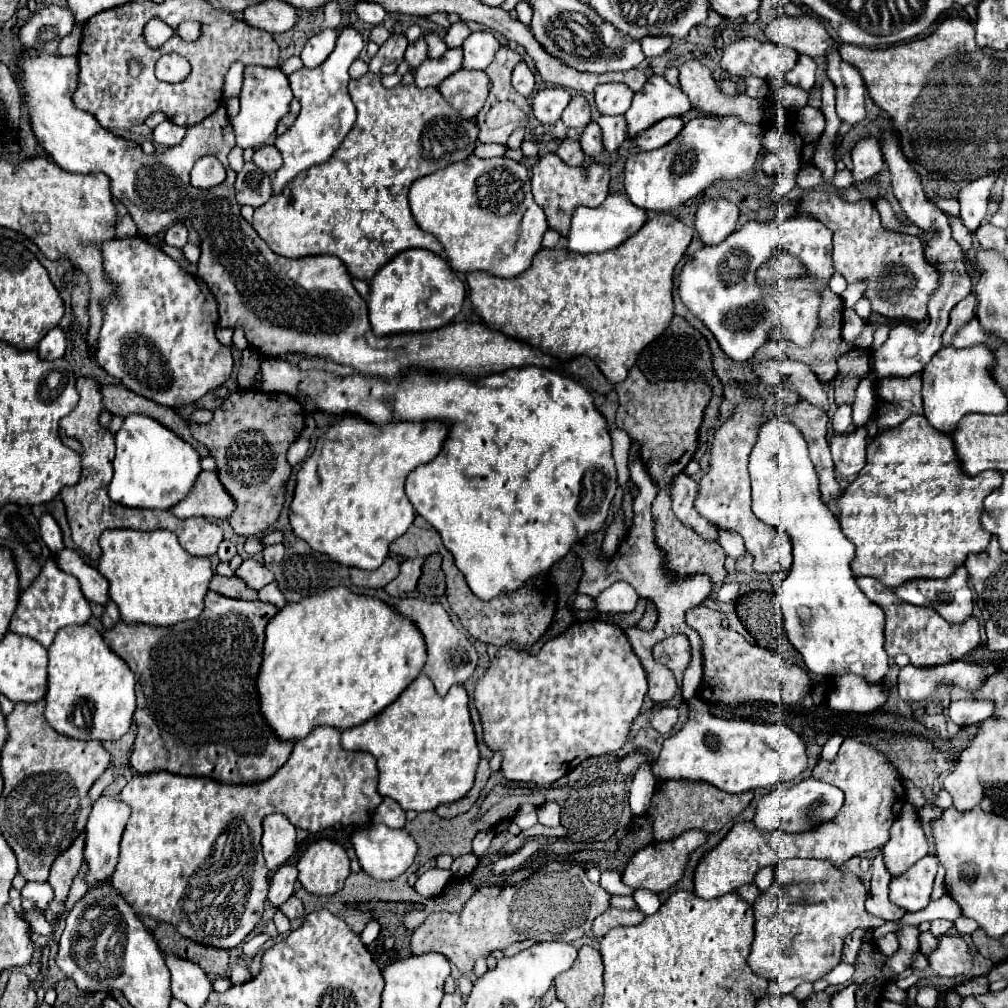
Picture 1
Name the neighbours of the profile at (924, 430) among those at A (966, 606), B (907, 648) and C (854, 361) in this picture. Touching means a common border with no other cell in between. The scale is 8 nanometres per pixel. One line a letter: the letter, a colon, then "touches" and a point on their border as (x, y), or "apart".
A: touches (928, 577)
B: touches (876, 579)
C: apart

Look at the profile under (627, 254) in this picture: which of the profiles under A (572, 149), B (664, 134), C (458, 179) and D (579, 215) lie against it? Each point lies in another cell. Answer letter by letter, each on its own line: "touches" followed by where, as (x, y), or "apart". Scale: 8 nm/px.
A: apart
B: apart
C: touches (505, 277)
D: touches (604, 250)

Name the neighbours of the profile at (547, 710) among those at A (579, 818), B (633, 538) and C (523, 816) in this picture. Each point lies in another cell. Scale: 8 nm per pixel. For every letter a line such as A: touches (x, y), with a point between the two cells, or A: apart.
A: touches (594, 755)
B: touches (638, 659)
C: apart

